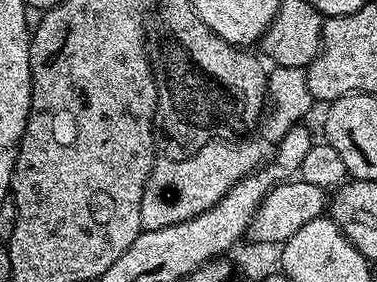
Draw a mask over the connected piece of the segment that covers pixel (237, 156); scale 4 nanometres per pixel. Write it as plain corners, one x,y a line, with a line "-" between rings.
240,138
235,142
214,140
184,160
161,159
149,176
148,185
144,187
141,229
145,232
162,230
162,226
174,226
178,222
192,220
210,210
238,181
257,171
262,164
260,159
264,156
264,148
256,140
244,139
248,138

